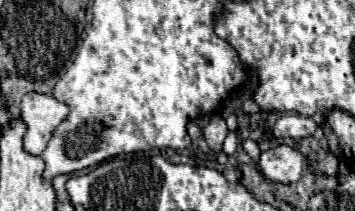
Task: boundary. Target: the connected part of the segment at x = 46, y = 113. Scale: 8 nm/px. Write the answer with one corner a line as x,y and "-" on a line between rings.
26,93
20,103
20,117
28,125
24,149
32,155
42,155
54,129
68,117
70,107
46,93

